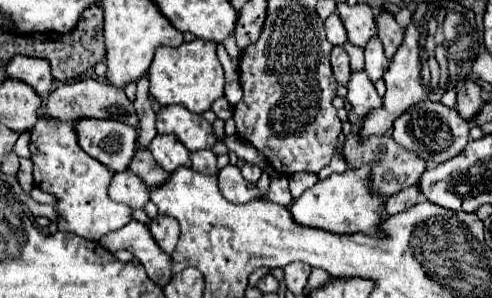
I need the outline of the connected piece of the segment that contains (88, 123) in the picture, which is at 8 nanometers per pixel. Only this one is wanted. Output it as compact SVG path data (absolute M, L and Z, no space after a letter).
M82 117L74 121L80 147L112 171L124 171L136 151L136 129L112 121Z

